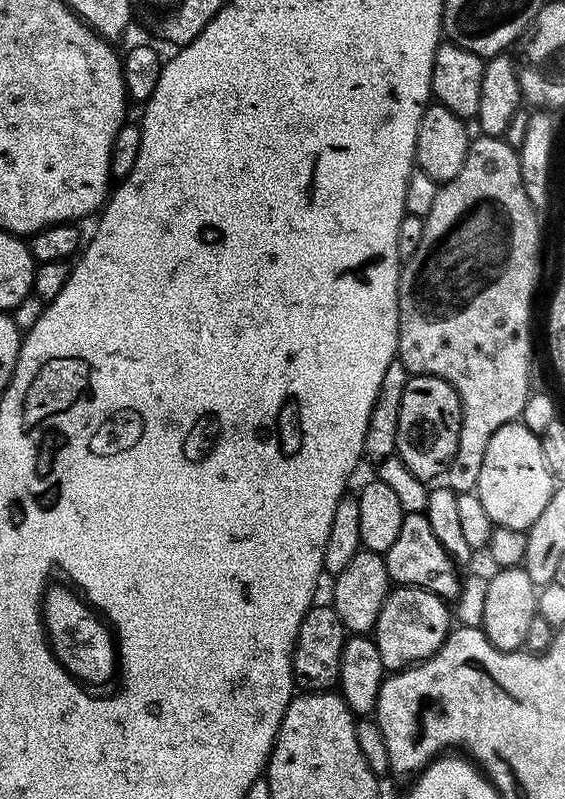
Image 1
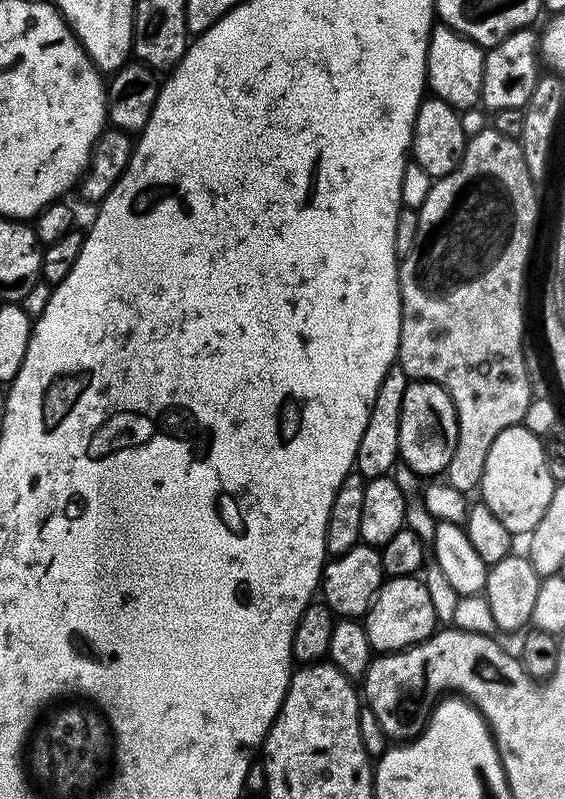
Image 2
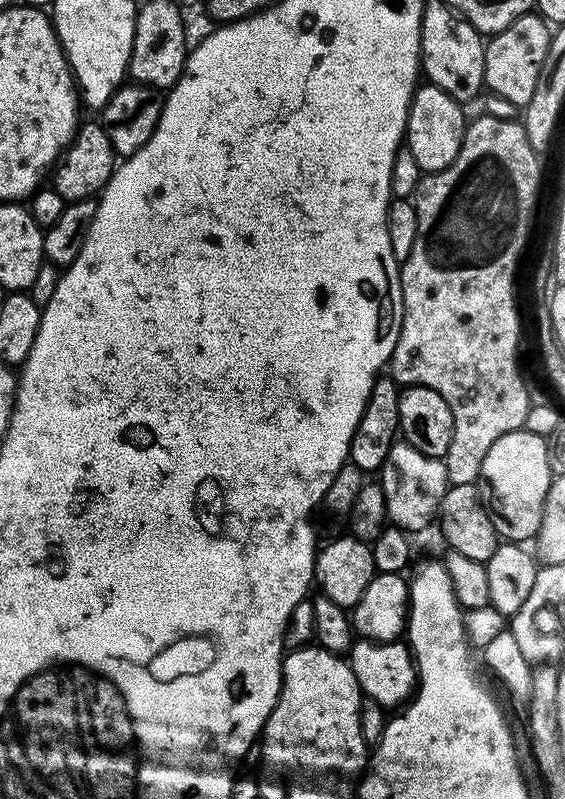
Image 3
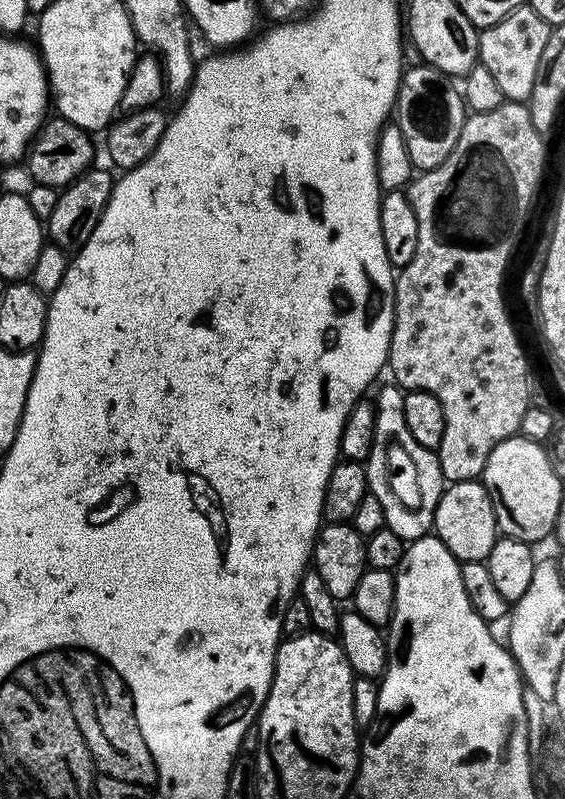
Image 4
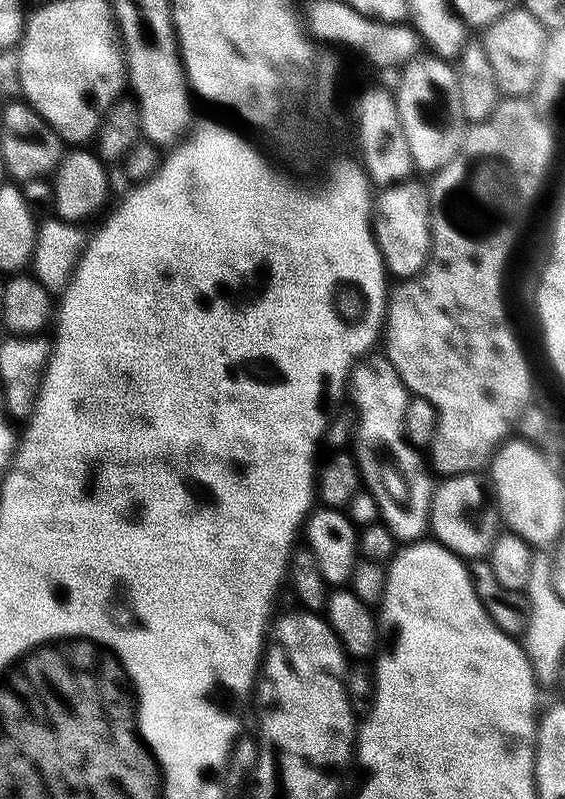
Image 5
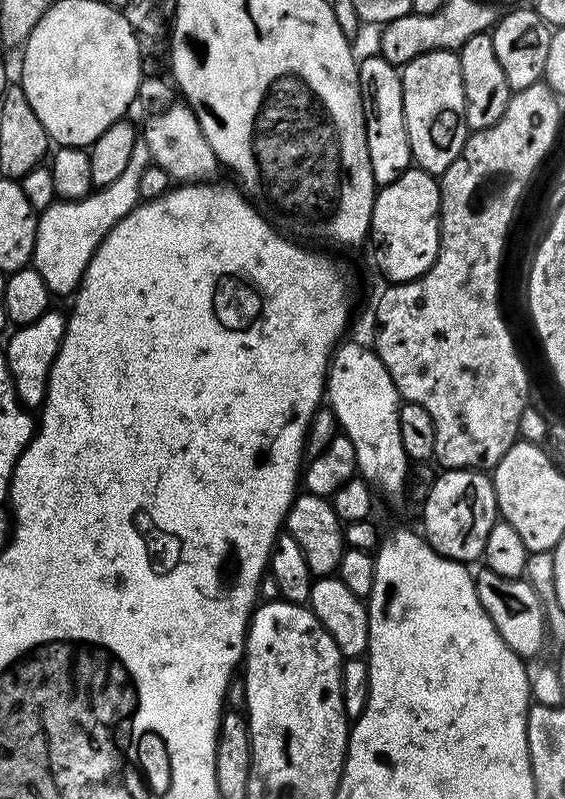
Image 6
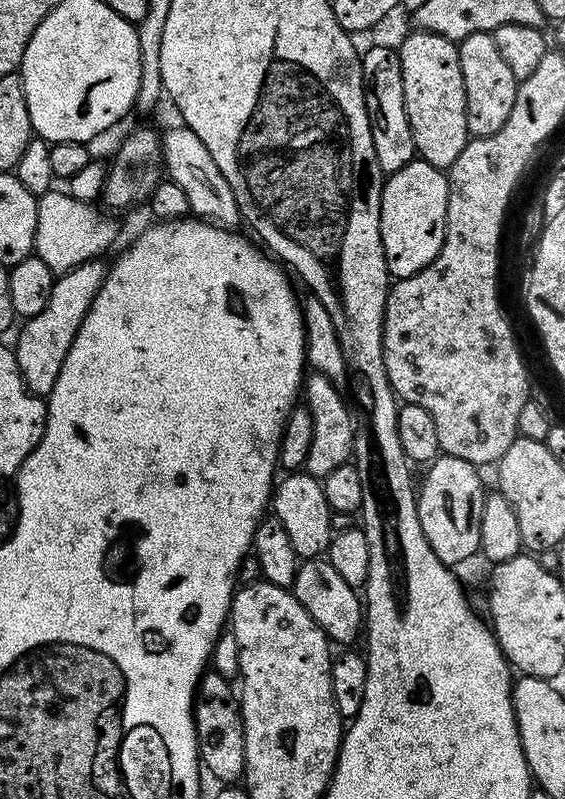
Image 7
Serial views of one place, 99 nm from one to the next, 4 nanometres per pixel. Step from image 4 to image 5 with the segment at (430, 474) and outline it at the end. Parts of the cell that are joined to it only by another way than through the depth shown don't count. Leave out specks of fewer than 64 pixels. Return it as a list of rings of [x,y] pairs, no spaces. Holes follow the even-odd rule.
[[[369,355],[361,359],[351,369],[346,381],[348,392],[352,395],[351,407],[358,413],[357,431],[354,437],[354,455],[360,465],[360,478],[363,487],[378,502],[380,520],[396,535],[397,541],[416,542],[429,527],[430,520],[426,509],[430,504],[430,493],[433,491],[433,481],[428,481],[424,468],[416,464],[412,468],[412,481],[408,484],[408,496],[412,499],[412,509],[404,505],[404,500],[388,488],[384,481],[383,460],[412,460],[418,455],[417,449],[409,444],[404,434],[404,415],[410,399],[410,393],[404,387],[398,370],[389,362],[387,355]]]

